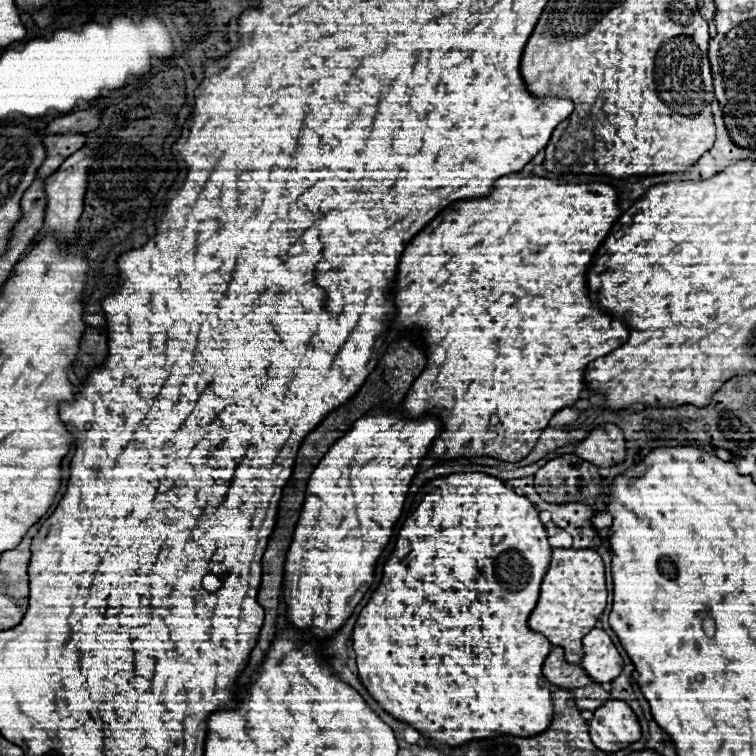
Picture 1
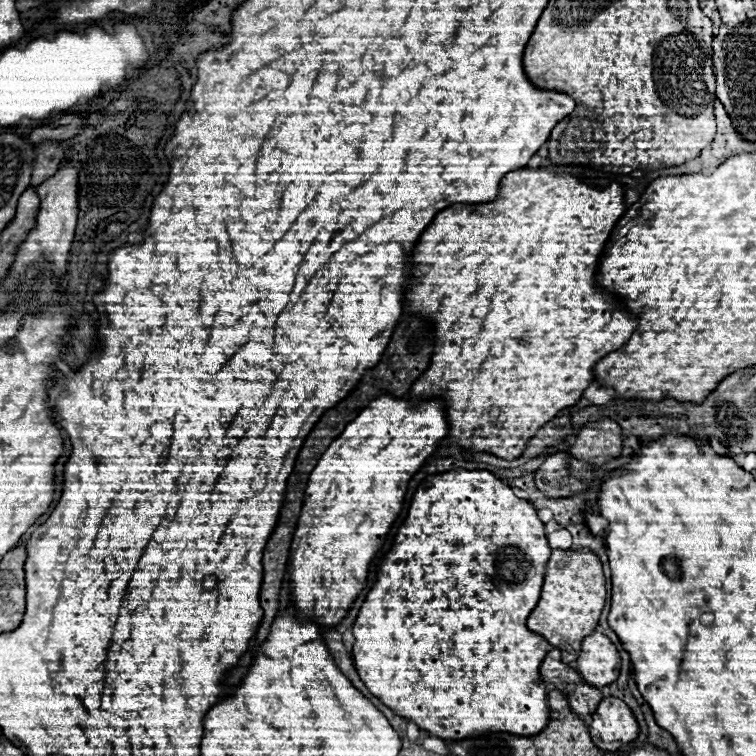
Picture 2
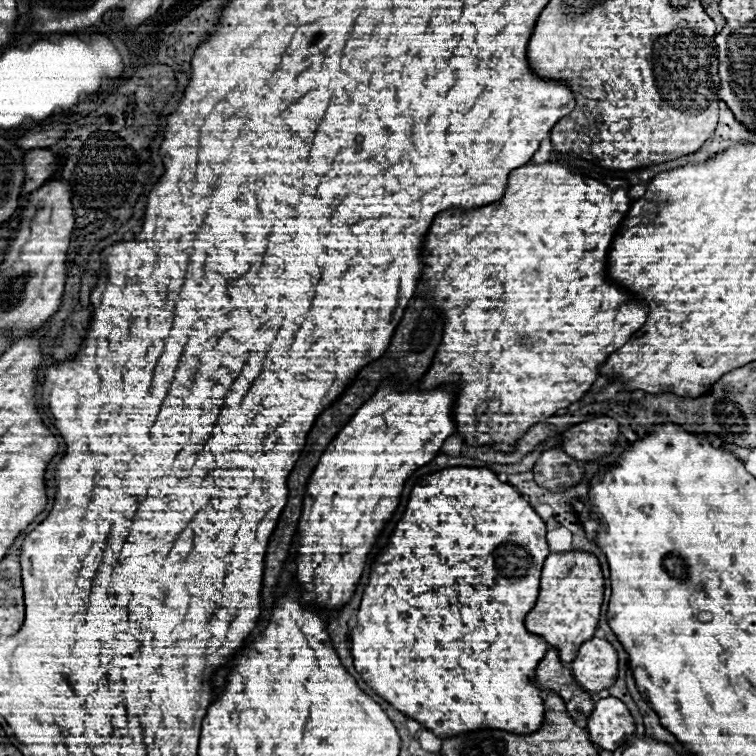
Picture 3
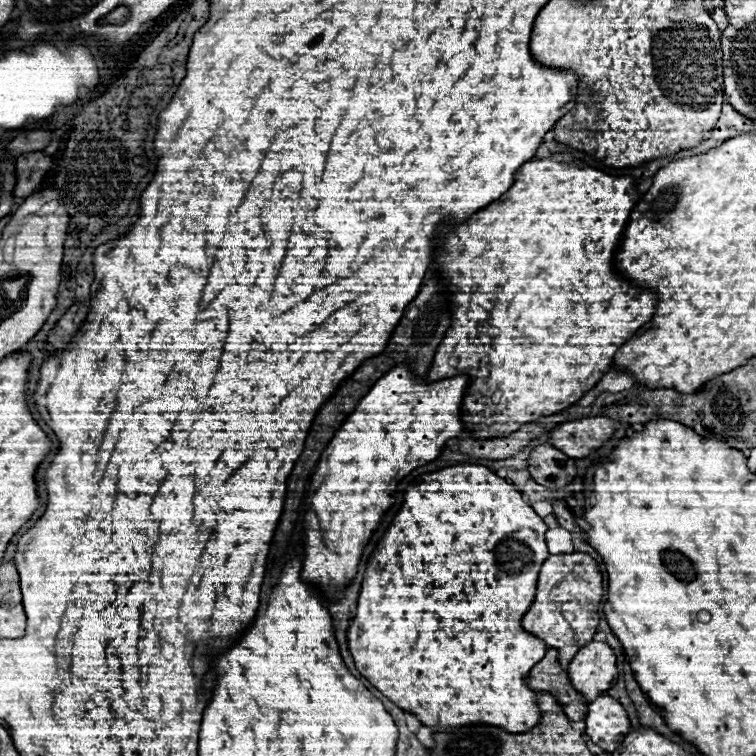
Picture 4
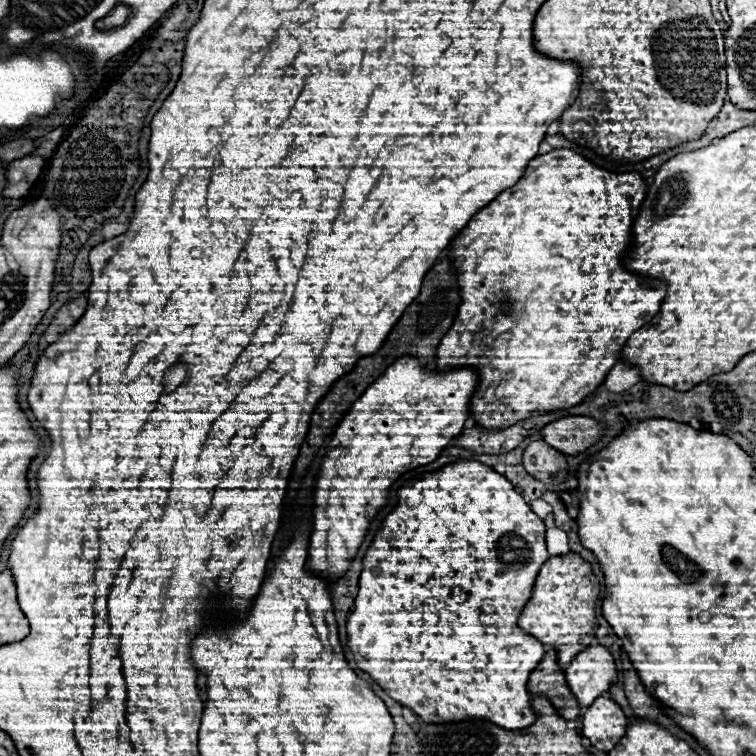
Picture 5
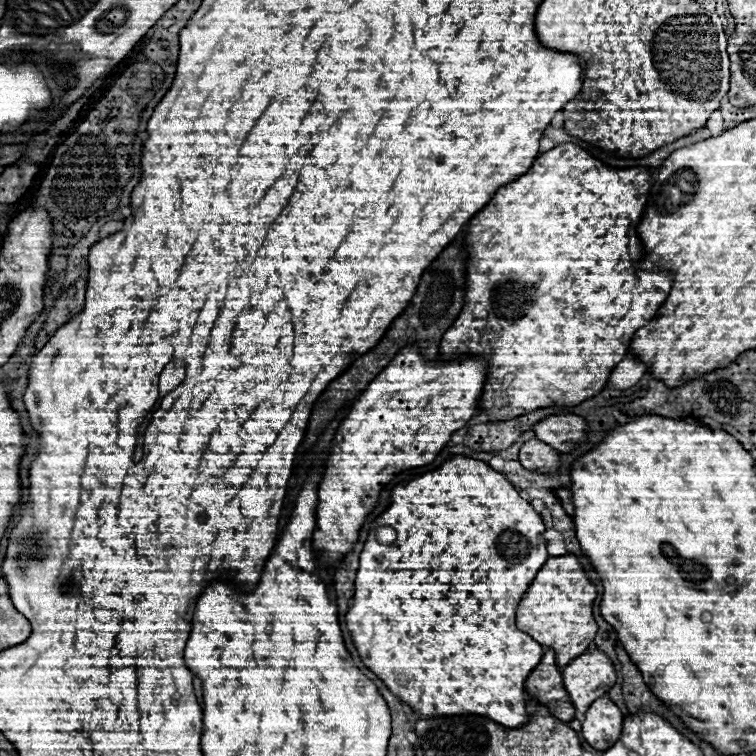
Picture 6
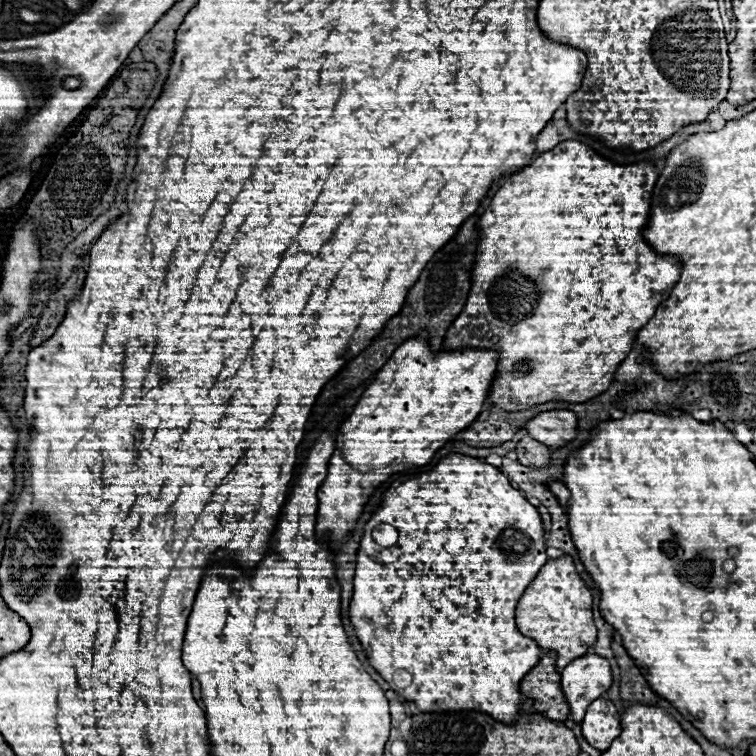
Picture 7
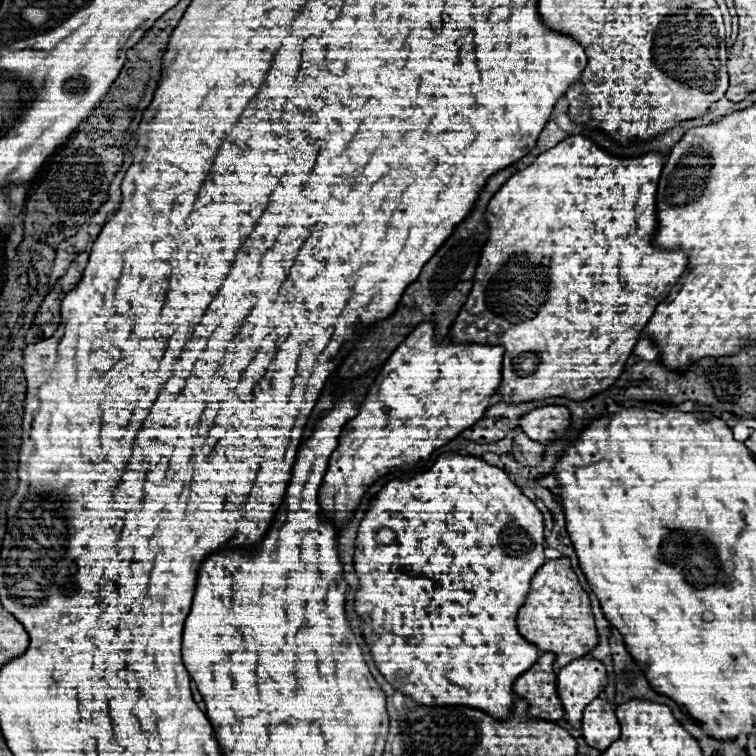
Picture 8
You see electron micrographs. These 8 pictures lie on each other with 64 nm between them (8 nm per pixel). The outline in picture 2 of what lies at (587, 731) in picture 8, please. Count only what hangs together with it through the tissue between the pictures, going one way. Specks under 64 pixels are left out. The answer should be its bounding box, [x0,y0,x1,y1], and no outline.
[588,698,638,752]

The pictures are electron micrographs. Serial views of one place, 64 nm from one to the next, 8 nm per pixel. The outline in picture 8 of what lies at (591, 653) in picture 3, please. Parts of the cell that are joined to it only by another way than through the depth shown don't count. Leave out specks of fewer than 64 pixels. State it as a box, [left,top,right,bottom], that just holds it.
[556,656,606,730]

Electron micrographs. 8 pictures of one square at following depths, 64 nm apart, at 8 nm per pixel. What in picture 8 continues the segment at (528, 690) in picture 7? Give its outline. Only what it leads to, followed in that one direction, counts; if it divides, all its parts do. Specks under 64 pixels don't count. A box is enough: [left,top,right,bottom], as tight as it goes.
[514,652,564,720]

